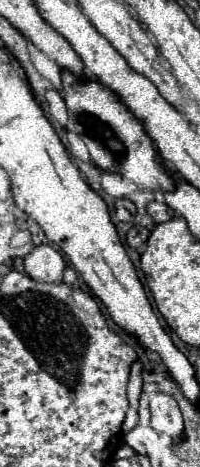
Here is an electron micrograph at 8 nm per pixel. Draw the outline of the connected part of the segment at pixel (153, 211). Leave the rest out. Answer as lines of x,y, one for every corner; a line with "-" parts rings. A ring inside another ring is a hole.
153,199
149,205
147,205
147,213
153,217
153,221
167,221
167,219
171,219
173,215
175,215
175,211
167,205
167,203
163,203
161,199

